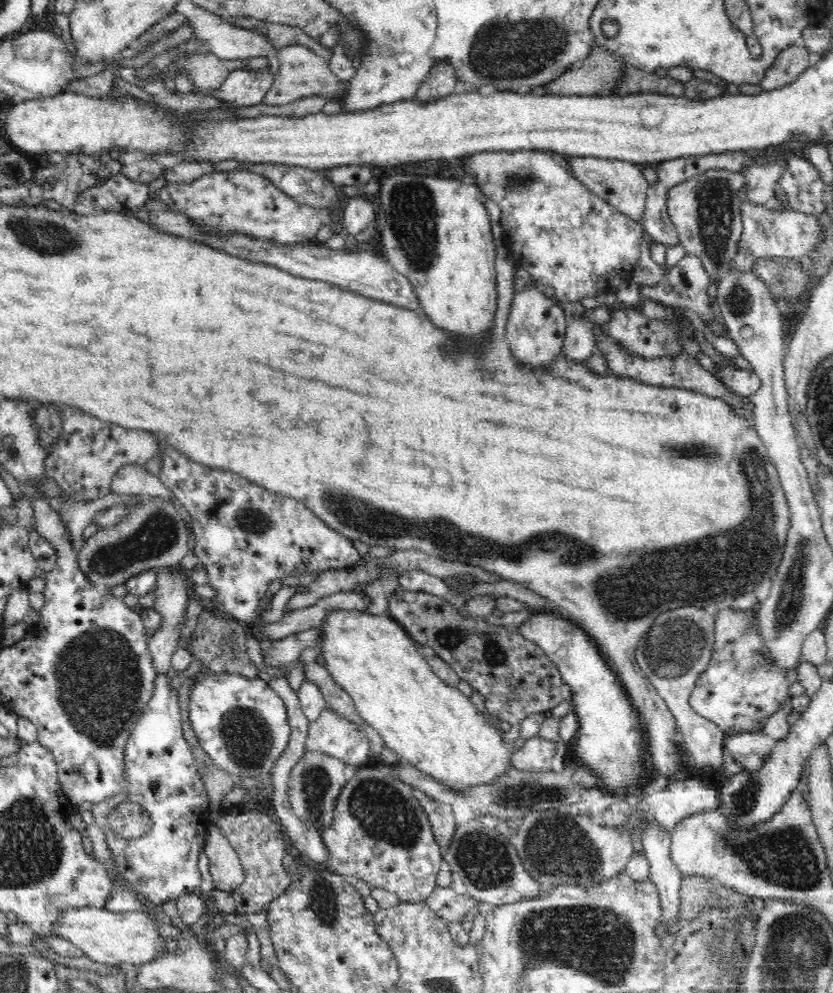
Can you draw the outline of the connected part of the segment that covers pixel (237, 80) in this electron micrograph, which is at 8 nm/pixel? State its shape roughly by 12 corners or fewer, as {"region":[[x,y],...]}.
{"region":[[233,70],[211,95],[238,108],[263,104],[275,73]]}

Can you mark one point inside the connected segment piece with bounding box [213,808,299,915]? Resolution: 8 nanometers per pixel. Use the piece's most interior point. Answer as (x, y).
(261, 847)

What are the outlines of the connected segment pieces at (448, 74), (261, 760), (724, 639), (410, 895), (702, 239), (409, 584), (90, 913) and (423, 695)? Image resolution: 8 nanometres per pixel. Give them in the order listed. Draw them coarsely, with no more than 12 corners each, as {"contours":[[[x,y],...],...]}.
{"contours":[[[432,66],[415,99],[429,104],[454,93],[454,68]],[[203,672],[189,722],[240,778],[270,772],[291,727],[260,677]],[[754,610],[715,615],[690,705],[725,734],[762,731],[798,669],[776,667]],[[360,768],[326,868],[425,902],[443,858],[414,788]],[[708,170],[668,190],[686,254],[716,288],[736,270],[742,174]],[[422,571],[400,574],[399,587],[438,596],[459,609],[467,602],[444,579]],[[73,908],[50,935],[138,967],[173,944],[146,910]],[[336,610],[328,673],[385,746],[454,790],[510,768],[500,719],[390,617]]]}

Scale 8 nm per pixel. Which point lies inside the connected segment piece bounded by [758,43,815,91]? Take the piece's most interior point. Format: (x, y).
(793, 60)

